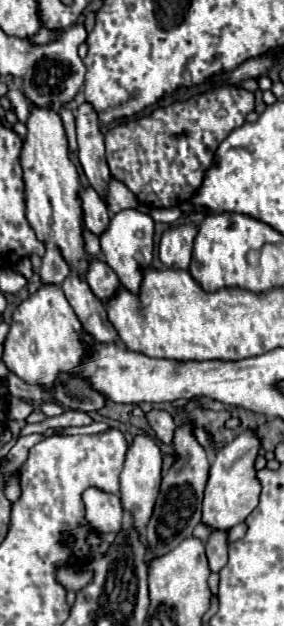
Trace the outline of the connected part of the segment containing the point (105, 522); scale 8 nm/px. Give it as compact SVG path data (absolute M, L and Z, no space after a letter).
M101 490L85 492L85 510L89 526L97 532L119 532L123 508L117 494L105 494Z

